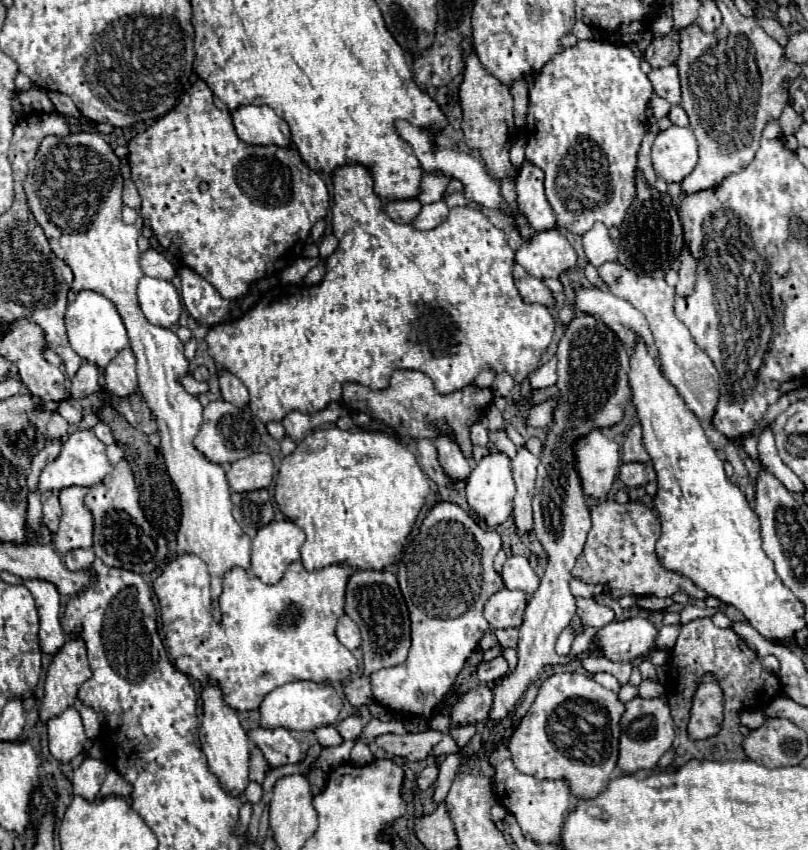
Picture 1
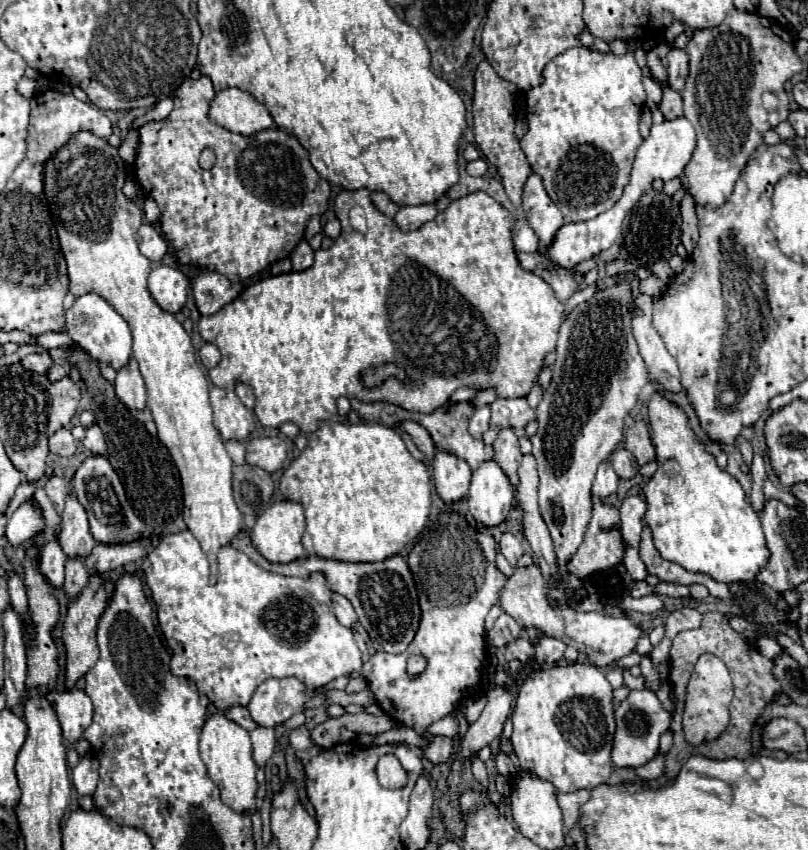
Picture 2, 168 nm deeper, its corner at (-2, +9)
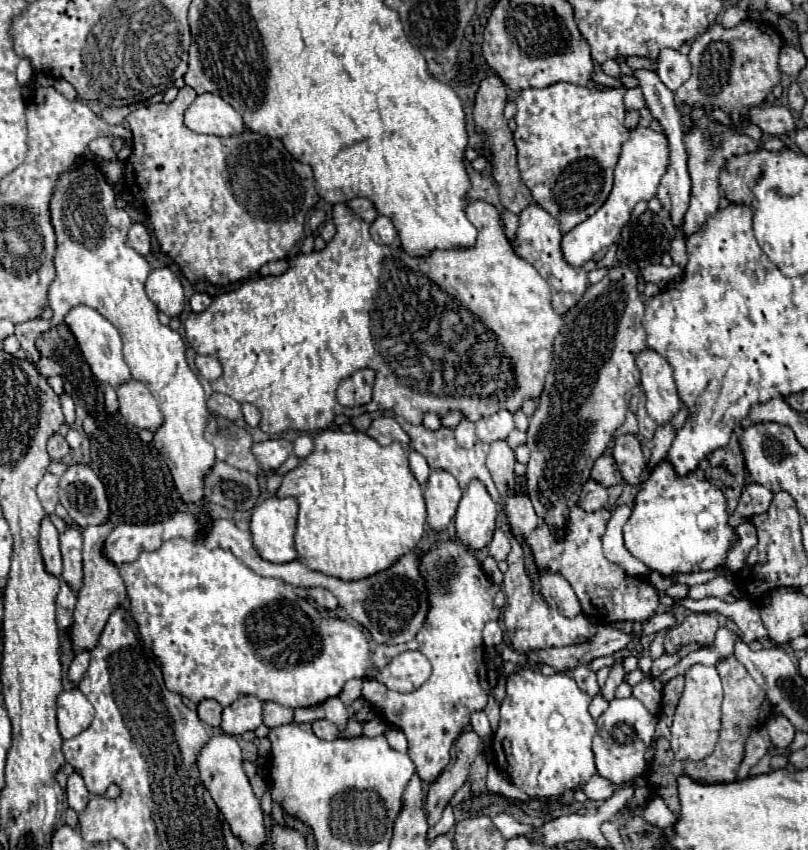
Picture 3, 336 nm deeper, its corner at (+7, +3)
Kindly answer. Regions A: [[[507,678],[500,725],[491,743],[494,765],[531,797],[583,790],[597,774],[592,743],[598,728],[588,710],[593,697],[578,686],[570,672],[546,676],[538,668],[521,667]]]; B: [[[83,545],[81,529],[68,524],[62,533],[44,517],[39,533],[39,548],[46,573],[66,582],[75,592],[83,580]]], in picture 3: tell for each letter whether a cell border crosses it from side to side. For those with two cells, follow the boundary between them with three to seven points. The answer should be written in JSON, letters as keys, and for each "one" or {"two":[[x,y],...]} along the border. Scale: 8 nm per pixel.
{"A":"one","B":{"two":[[59,533],[58,547],[62,562],[61,576]]}}

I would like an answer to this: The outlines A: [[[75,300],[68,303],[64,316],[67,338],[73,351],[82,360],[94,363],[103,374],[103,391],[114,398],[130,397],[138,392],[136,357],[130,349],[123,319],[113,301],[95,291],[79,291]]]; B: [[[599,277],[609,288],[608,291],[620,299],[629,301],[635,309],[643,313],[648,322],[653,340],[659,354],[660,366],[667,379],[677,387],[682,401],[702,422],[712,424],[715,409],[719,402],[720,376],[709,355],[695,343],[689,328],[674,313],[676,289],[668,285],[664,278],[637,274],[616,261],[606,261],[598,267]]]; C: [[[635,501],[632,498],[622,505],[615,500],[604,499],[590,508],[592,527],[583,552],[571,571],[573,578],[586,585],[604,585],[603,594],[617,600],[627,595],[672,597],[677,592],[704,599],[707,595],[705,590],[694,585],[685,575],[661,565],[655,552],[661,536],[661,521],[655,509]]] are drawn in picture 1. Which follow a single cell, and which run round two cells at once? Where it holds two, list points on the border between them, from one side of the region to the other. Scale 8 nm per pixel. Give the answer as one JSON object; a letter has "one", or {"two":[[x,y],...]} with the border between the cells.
{"A":{"two":[[129,346],[125,346],[104,369]]},"B":"one","C":"one"}

